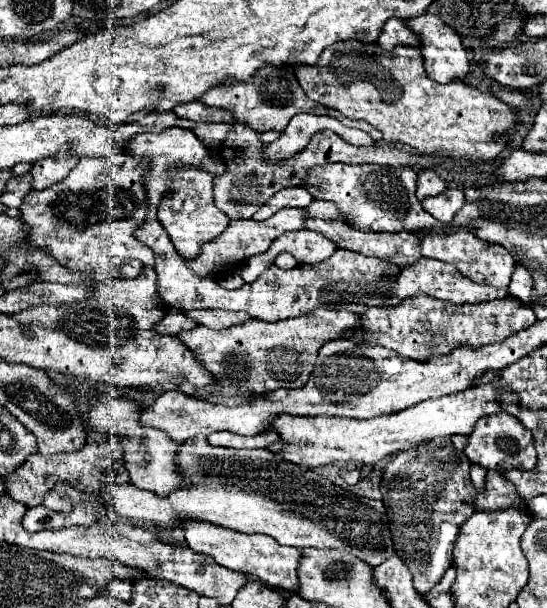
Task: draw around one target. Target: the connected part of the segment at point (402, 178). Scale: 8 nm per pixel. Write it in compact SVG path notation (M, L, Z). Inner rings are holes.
M326 164L310 170L310 176L306 178L304 188L318 200L332 200L340 212L342 218L356 228L362 230L374 230L374 232L386 232L386 230L418 230L418 228L438 228L438 220L434 220L426 210L420 206L416 200L416 180L418 174L412 168L390 168L390 166L378 166L378 164L368 164L368 166L346 166L346 164Z

